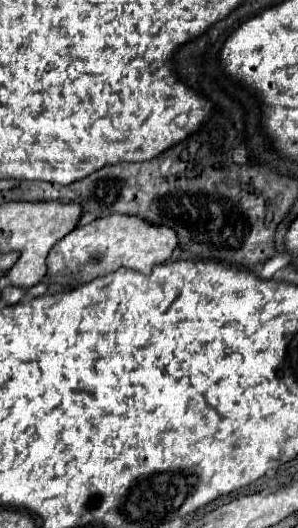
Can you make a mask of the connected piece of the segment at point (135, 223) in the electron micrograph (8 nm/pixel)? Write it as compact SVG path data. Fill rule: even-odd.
M107 215L99 217L89 225L77 227L67 237L63 237L49 253L49 277L65 287L85 285L105 273L113 273L121 267L149 273L153 265L165 263L173 249L177 247L177 235L165 225L151 225L137 215Z

